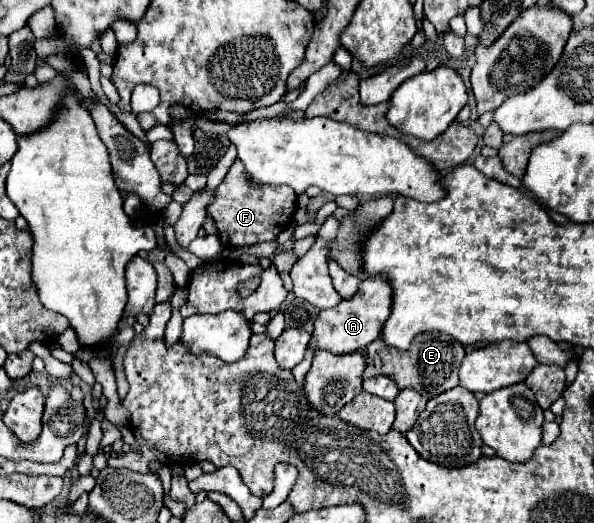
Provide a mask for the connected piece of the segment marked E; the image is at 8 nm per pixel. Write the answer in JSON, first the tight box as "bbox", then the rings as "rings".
{"bbox":[363,332,465,398],"rings":[[[437,332],[417,334],[413,338],[409,350],[405,350],[405,352],[393,350],[379,336],[377,340],[373,340],[367,346],[367,368],[365,368],[363,378],[373,378],[373,376],[383,374],[383,376],[389,376],[401,390],[413,388],[413,390],[419,390],[421,394],[433,398],[445,390],[459,386],[457,370],[459,370],[459,362],[463,360],[463,356],[465,356],[463,346],[449,334],[437,334]]]}

